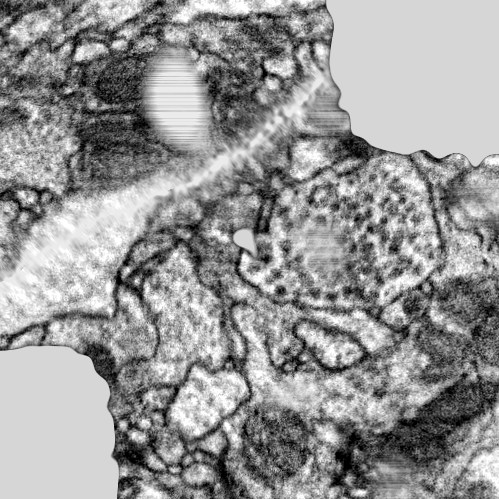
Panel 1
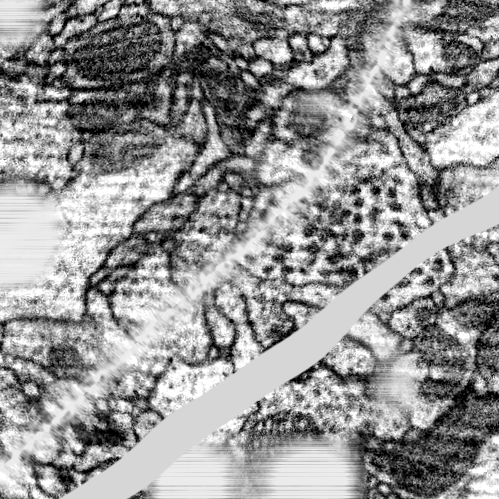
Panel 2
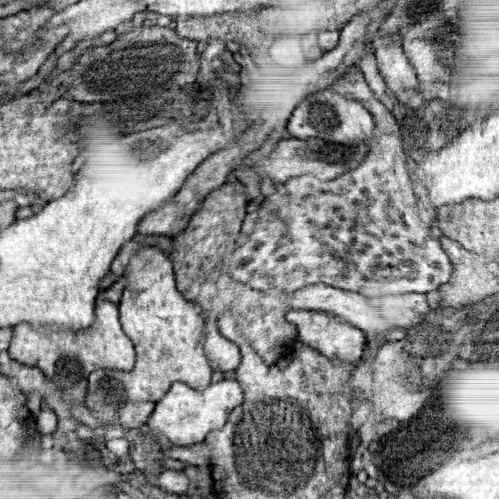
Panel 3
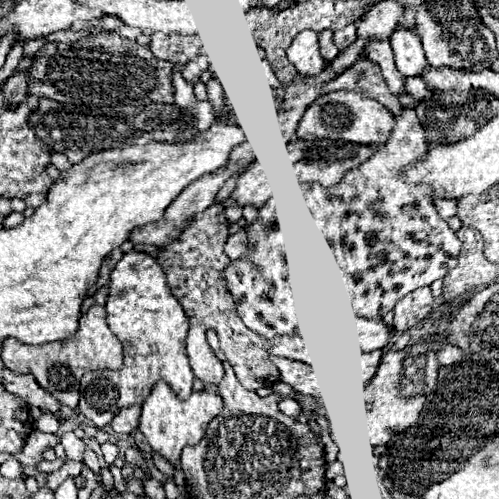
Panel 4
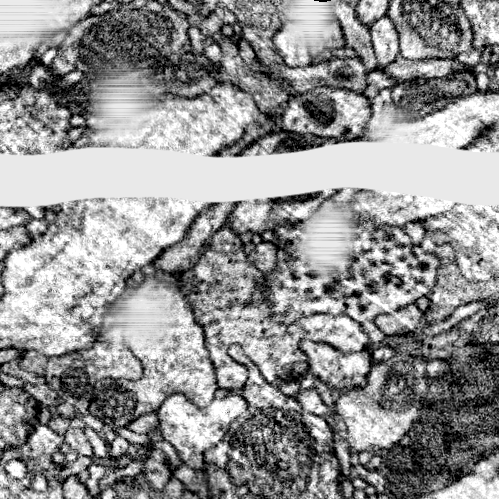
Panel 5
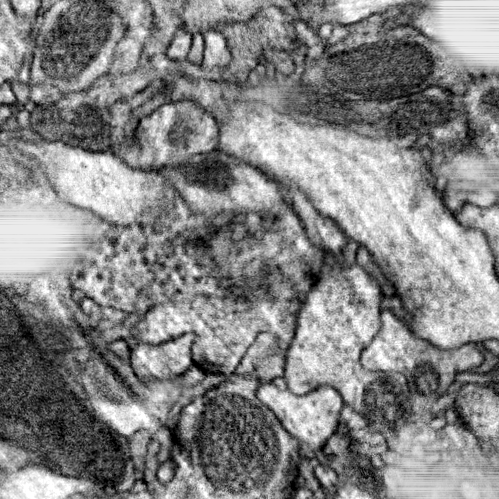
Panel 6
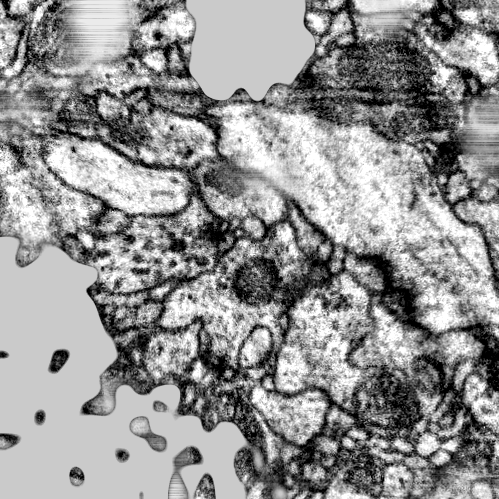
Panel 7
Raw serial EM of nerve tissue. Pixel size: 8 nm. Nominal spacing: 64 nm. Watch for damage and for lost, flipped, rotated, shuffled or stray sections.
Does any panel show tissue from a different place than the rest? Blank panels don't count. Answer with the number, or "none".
none

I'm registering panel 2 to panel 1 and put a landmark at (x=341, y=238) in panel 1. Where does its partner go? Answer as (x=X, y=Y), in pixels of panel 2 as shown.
(x=329, y=223)

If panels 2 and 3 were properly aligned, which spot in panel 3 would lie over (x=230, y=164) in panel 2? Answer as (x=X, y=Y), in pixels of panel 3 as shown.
(x=242, y=161)

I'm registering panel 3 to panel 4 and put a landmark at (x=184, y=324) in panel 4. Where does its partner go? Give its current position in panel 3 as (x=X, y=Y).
(x=197, y=328)

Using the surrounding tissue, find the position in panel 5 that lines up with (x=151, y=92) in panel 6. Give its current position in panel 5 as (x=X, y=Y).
(x=358, y=75)

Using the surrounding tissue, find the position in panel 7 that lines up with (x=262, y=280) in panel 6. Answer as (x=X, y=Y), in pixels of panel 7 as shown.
(x=262, y=278)

